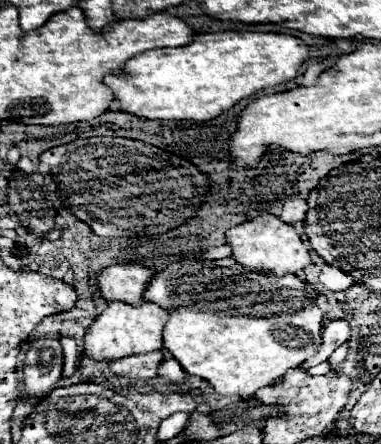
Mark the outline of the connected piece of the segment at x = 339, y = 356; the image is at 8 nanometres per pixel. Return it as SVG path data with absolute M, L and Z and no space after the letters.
M347 342L343 344L343 346L339 346L331 356L329 356L329 366L331 366L331 370L337 370L337 366L345 360L345 356L347 356L347 352L349 352L349 346L347 346Z

